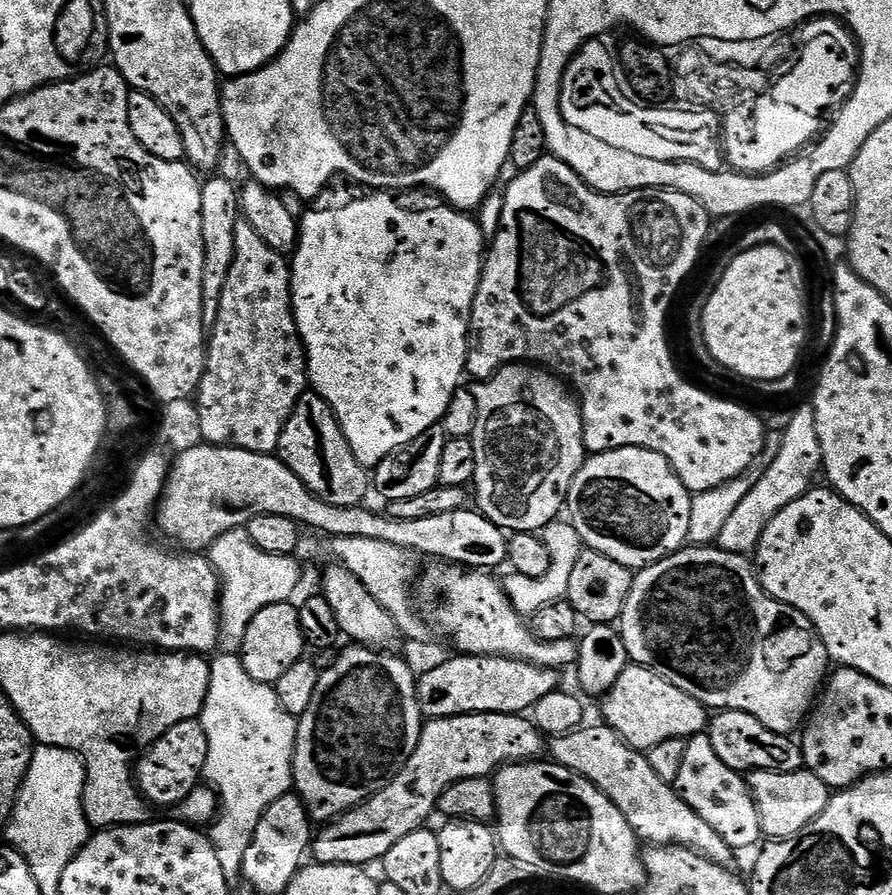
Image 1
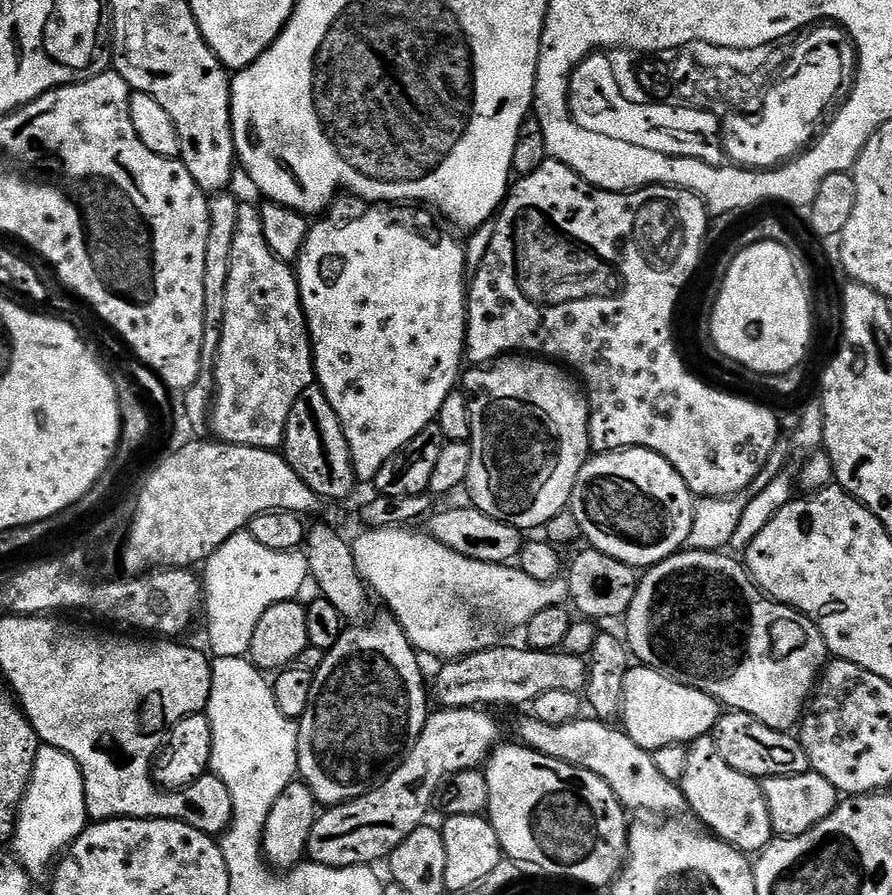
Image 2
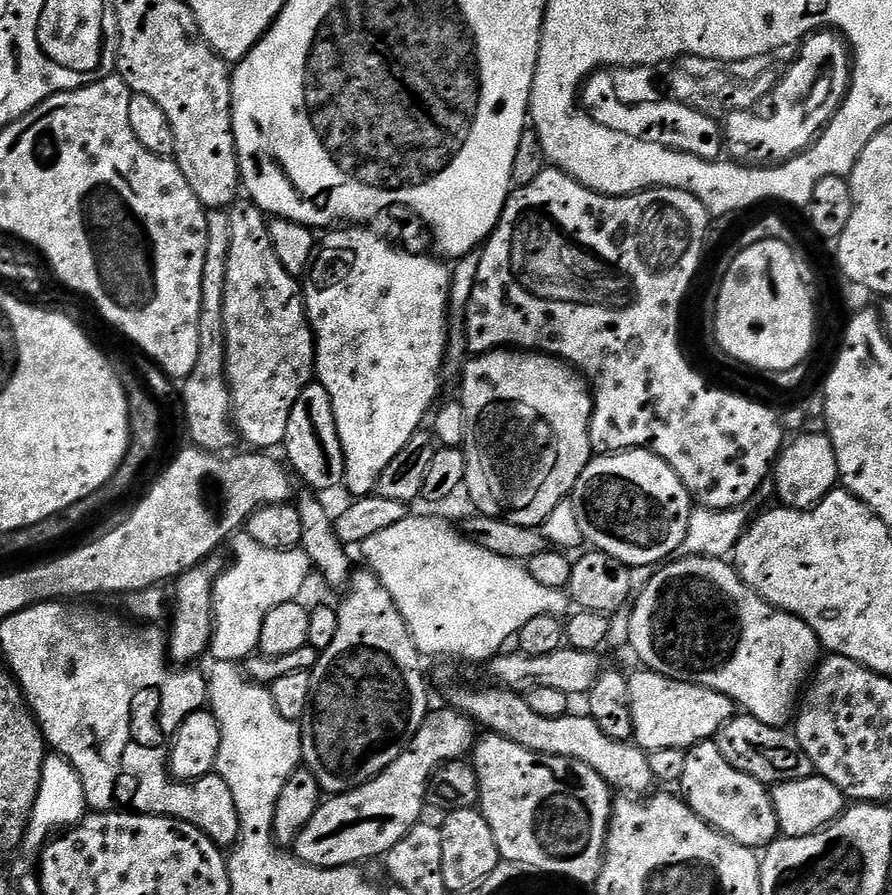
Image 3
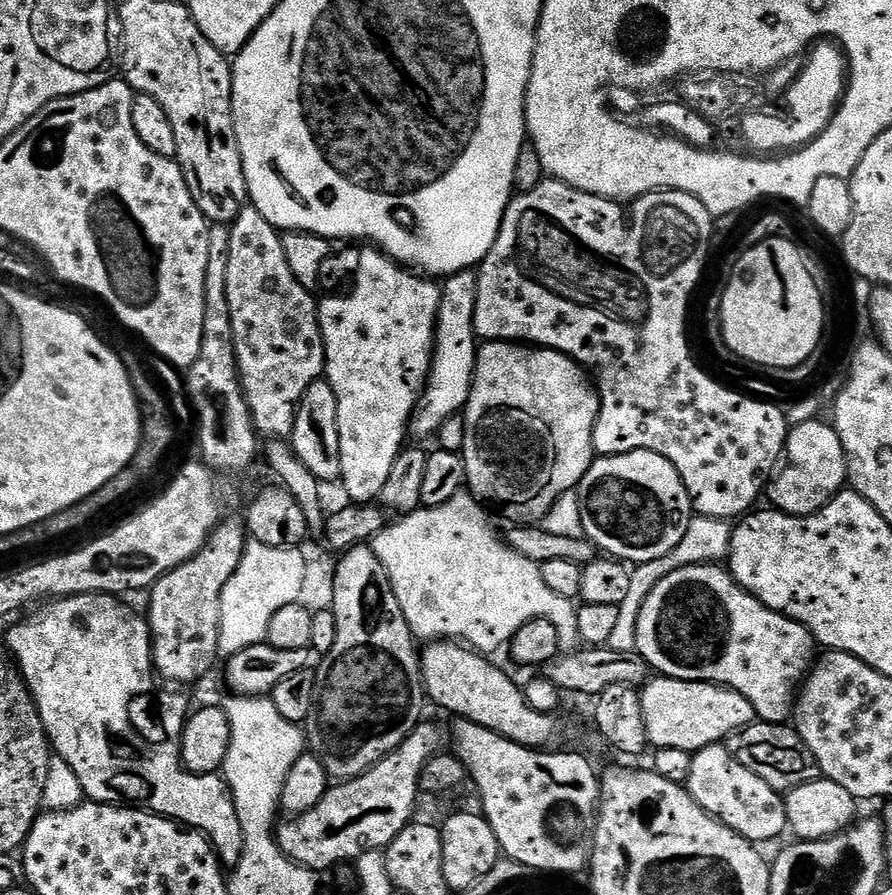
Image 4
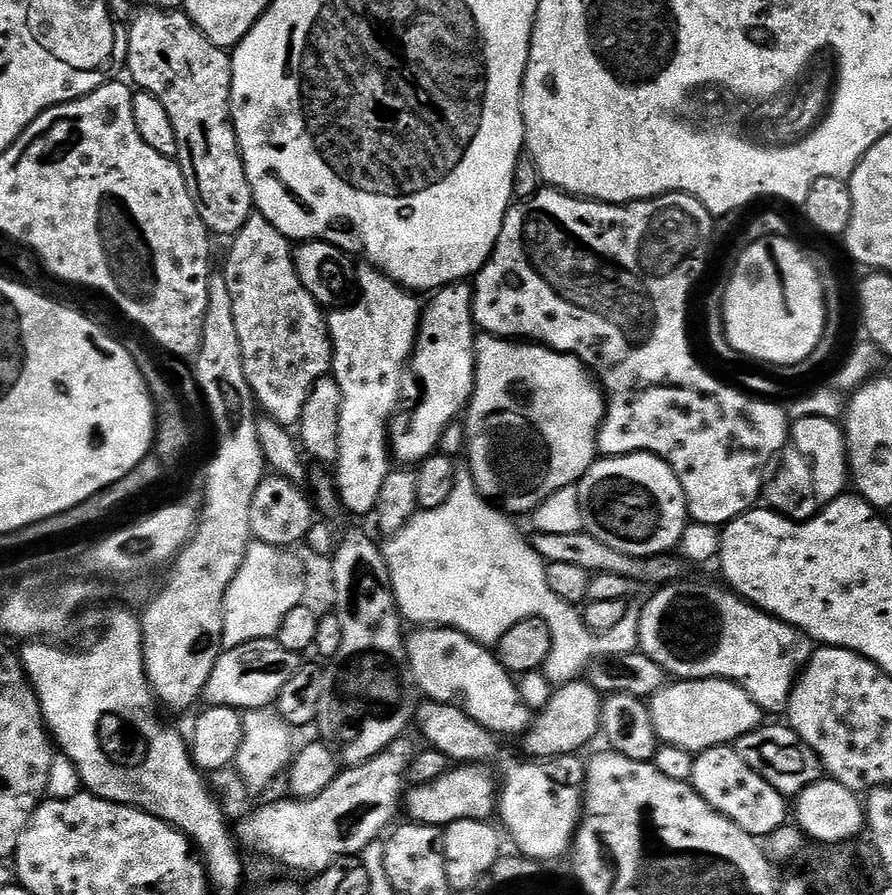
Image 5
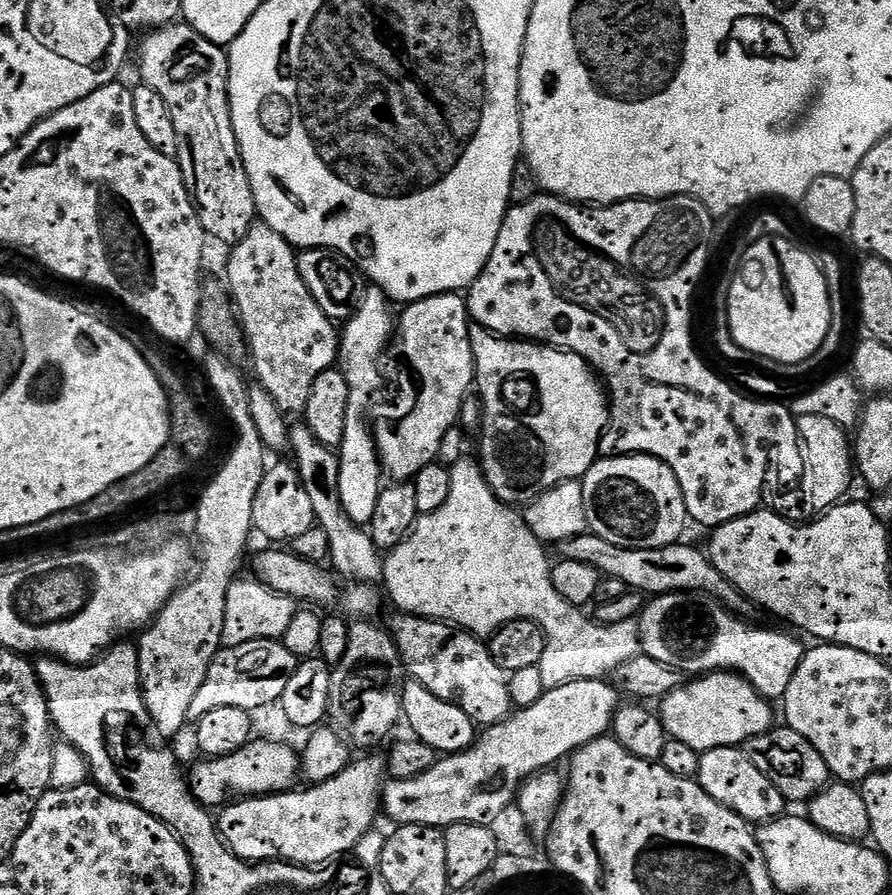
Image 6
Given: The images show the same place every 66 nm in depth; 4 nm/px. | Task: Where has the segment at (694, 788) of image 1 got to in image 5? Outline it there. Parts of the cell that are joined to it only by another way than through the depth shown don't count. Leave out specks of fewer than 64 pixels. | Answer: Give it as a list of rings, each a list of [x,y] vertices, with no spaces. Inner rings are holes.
[[[735,747],[708,748],[699,753],[690,783],[714,811],[730,818],[730,822],[746,830],[746,834],[767,838],[789,823],[789,801],[778,790],[774,790],[774,786],[770,786],[762,774],[754,774],[754,770],[750,770],[750,766],[738,758]]]

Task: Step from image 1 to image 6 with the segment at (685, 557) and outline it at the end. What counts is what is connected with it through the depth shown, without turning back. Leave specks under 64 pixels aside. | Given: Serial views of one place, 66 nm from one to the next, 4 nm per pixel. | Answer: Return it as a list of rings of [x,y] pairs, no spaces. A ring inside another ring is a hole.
[[[667,592],[665,596],[649,599],[638,617],[638,623],[643,655],[685,674],[707,674],[717,670],[735,672],[752,683],[758,694],[762,694],[769,702],[783,701],[786,686],[790,686],[790,678],[794,678],[794,670],[798,670],[806,651],[805,645],[800,645],[791,636],[791,631],[775,632],[772,628],[755,628],[748,624],[752,622],[737,616],[735,612],[729,612],[719,600],[703,594]]]

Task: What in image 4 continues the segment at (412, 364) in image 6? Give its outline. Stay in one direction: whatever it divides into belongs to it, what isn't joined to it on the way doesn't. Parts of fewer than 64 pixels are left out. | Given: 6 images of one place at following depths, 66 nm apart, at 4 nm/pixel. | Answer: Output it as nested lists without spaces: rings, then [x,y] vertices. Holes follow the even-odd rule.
[[[456,272],[447,277],[440,288],[440,305],[436,310],[436,339],[432,346],[432,364],[427,381],[419,393],[418,403],[408,422],[408,432],[416,436],[435,437],[446,418],[463,409],[472,389],[472,375],[476,369],[478,337],[472,319],[476,297],[476,272]]]

